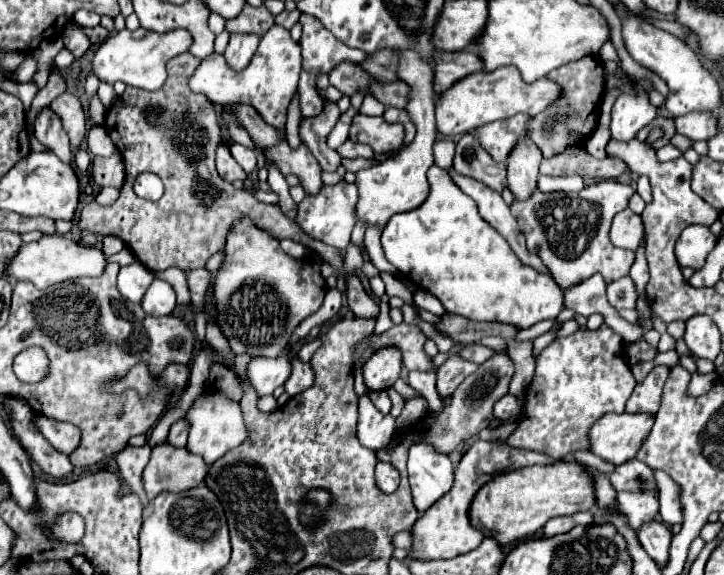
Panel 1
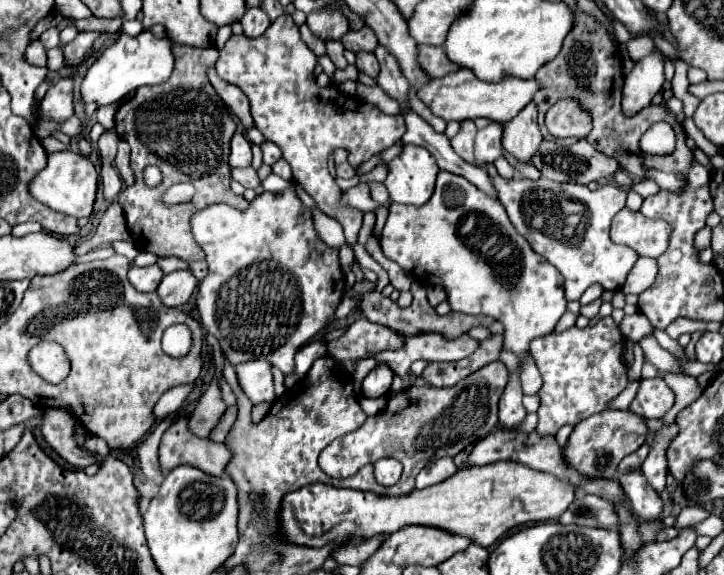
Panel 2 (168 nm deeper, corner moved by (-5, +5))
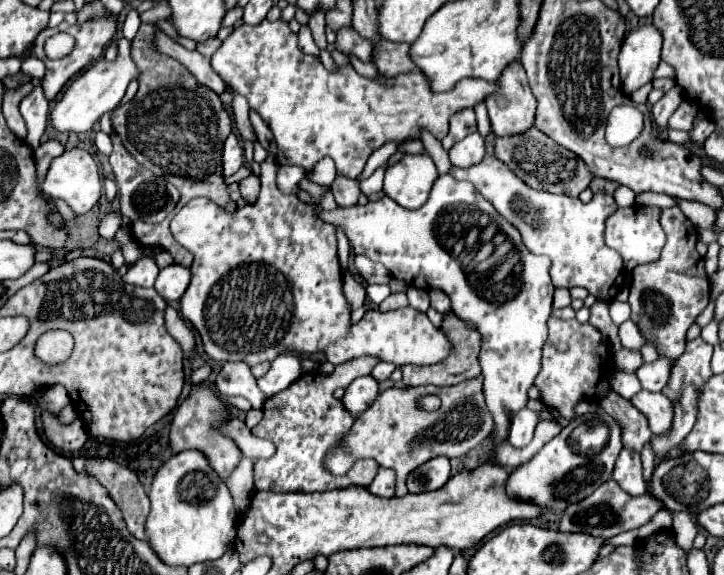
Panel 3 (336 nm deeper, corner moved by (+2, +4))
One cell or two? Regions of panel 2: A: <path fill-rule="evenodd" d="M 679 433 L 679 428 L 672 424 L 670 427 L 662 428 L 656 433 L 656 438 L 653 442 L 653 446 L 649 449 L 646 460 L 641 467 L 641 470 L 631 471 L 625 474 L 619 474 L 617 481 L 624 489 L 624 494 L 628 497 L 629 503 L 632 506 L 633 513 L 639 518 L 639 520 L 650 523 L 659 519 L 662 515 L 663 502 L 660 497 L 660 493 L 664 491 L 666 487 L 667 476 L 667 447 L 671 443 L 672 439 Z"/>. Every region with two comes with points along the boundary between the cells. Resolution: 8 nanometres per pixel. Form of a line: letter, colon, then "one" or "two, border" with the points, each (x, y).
A: two, border (641, 470), (644, 479), (659, 494)

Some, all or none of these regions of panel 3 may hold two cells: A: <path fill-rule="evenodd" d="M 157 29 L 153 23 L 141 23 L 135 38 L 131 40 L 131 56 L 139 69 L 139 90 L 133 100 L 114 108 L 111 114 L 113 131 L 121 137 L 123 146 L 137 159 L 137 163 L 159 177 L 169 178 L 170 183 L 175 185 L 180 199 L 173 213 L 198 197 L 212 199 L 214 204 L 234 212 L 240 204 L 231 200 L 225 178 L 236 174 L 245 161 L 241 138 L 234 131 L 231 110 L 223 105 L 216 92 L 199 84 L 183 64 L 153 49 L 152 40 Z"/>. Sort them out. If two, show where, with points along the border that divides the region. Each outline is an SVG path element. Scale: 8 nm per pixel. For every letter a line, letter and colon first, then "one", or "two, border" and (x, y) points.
A: two, border (233, 130), (225, 138), (221, 148), (221, 170), (225, 177)

